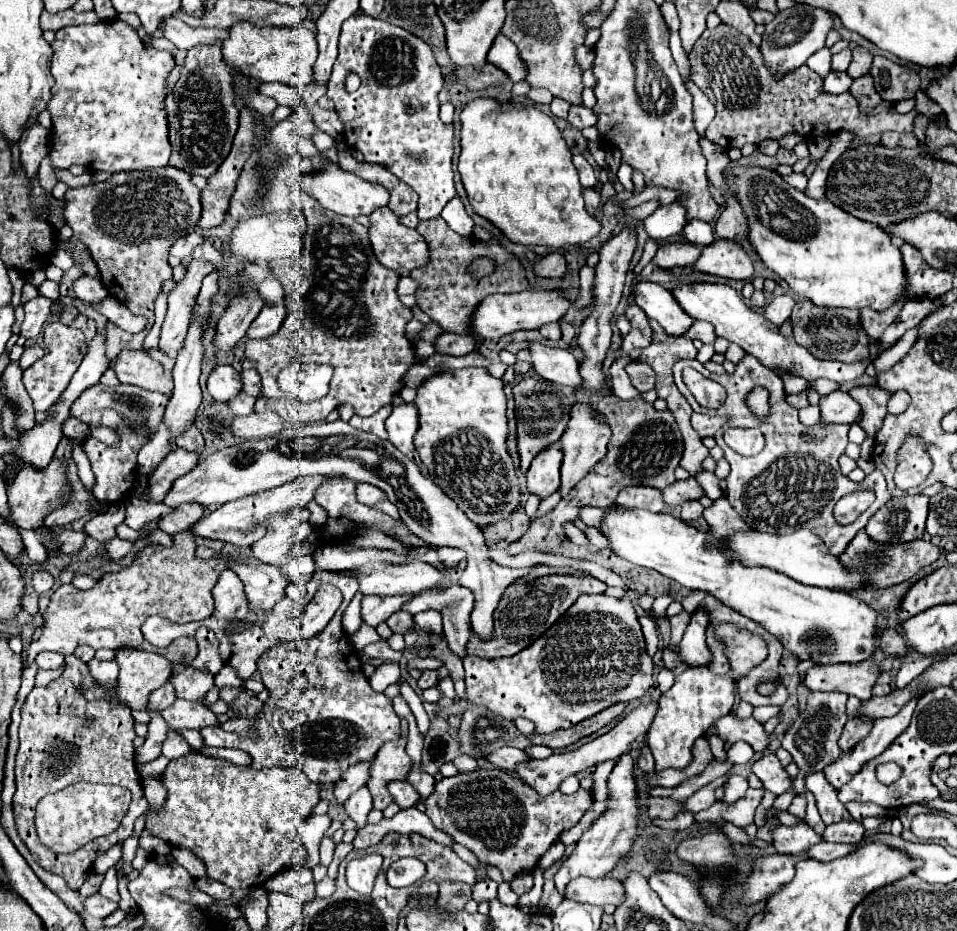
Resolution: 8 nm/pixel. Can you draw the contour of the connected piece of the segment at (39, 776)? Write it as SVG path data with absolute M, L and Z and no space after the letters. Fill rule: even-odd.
M75 655L65 657L65 671L59 679L51 681L45 687L35 687L27 695L21 707L21 725L19 725L21 745L19 745L17 763L15 763L17 791L13 797L17 831L23 843L27 845L27 849L31 851L31 855L35 857L35 861L49 873L63 877L71 889L79 889L83 885L85 873L91 869L95 855L105 853L117 841L125 841L133 831L135 819L143 811L147 811L147 799L143 797L141 777L135 771L135 747L133 747L135 737L137 737L135 731L131 731L131 709L123 707L115 693L111 693L111 697L107 699L107 695L103 693L103 687L97 685L95 679L89 675L87 665ZM83 715L91 715L95 723L85 725ZM79 781L123 785L131 789L133 803L115 833L97 837L91 843L77 849L75 853L57 855L49 851L43 843L37 843L37 835L33 827L35 805L47 793L55 793Z

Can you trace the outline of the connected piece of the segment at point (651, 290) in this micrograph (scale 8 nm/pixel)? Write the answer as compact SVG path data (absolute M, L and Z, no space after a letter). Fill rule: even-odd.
M637 281L631 287L629 297L647 313L649 319L655 319L669 335L683 335L683 331L687 331L687 327L691 327L693 323L693 319L675 303L673 295L659 283Z

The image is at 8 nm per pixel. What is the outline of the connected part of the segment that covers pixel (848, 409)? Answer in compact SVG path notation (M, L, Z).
M841 389L823 395L819 407L821 407L821 423L855 423L861 411L861 405Z

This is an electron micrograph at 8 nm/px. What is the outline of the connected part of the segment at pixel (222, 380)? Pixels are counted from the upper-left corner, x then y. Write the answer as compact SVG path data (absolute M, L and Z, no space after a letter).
M217 365L209 379L207 379L207 389L215 401L229 401L241 391L241 379L239 373L233 369L233 365Z

